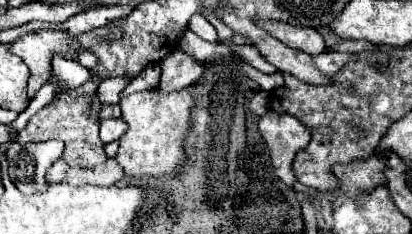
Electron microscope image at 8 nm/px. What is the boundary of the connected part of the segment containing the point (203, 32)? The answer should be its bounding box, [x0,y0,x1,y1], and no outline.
[189,16,217,42]

